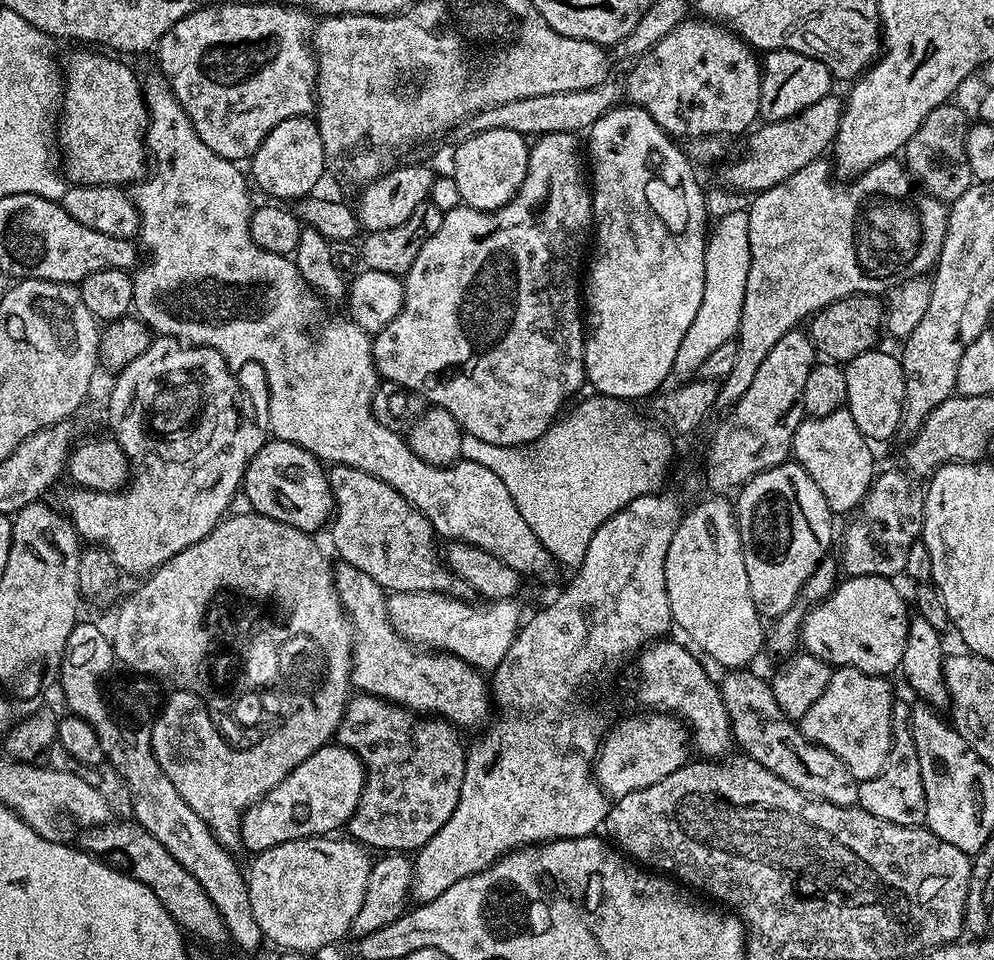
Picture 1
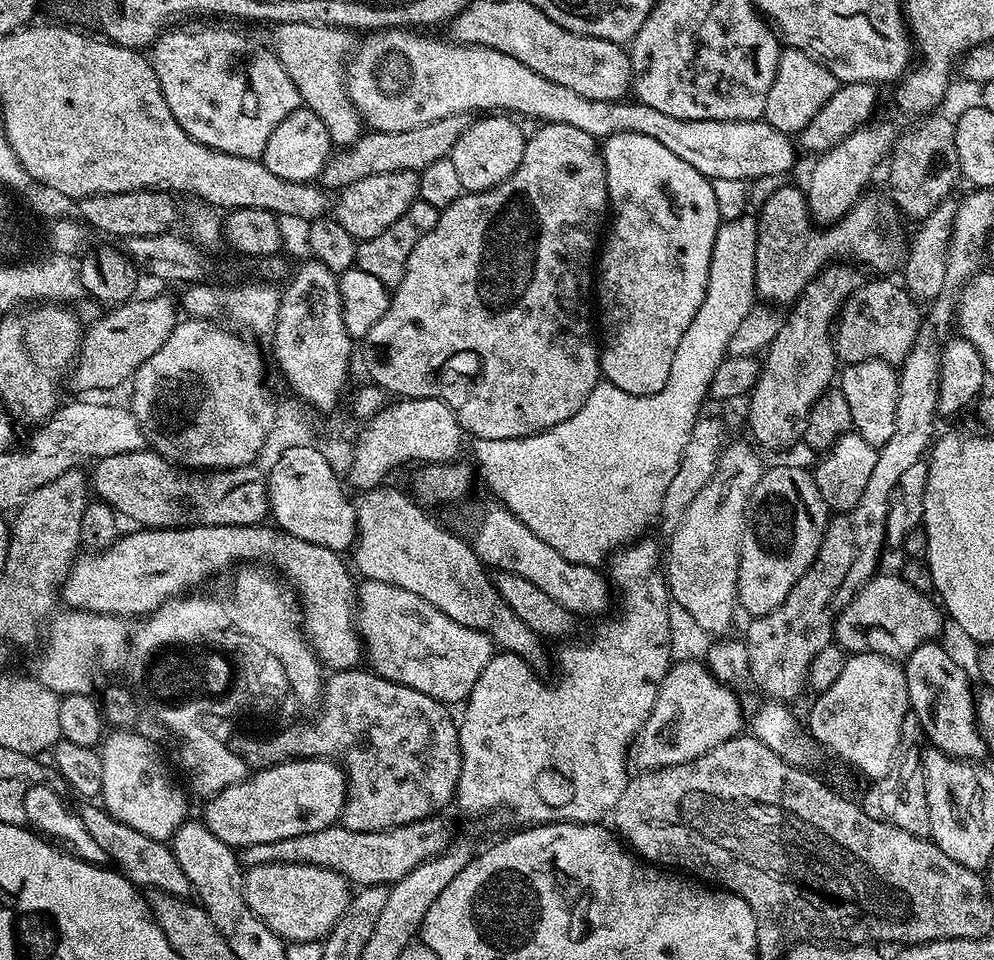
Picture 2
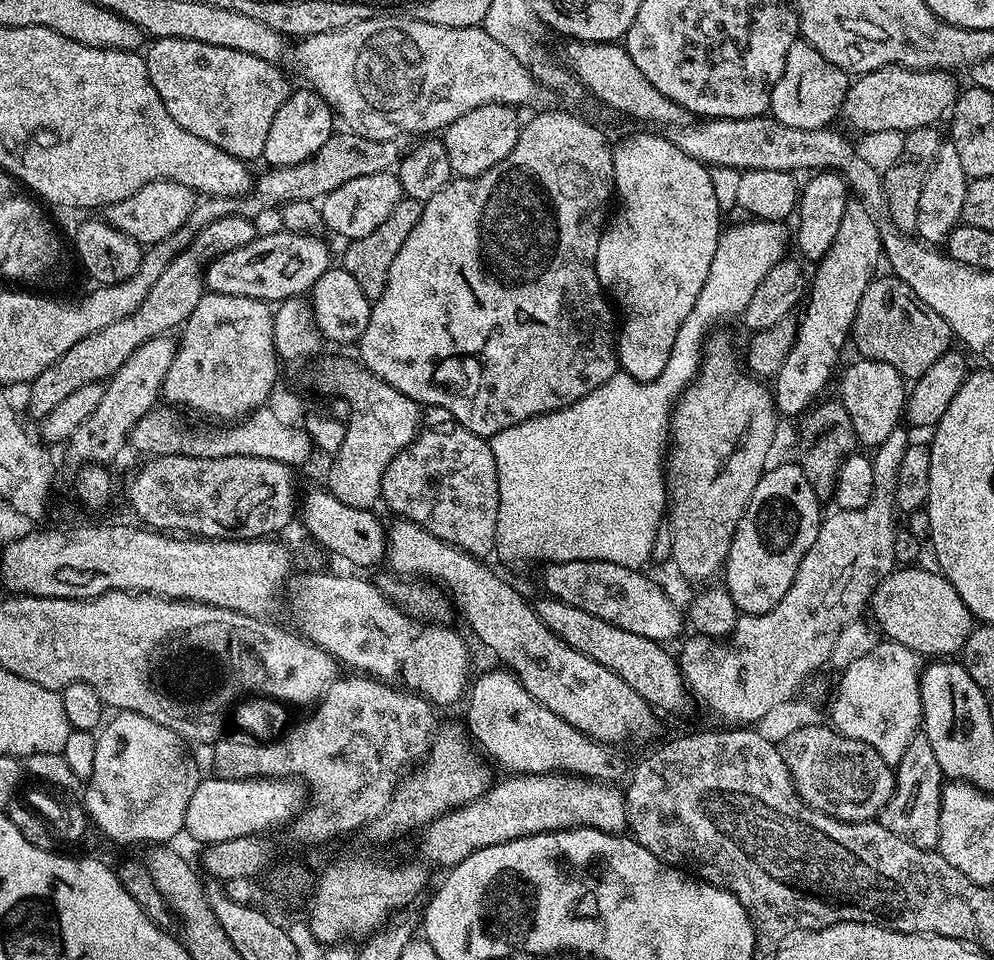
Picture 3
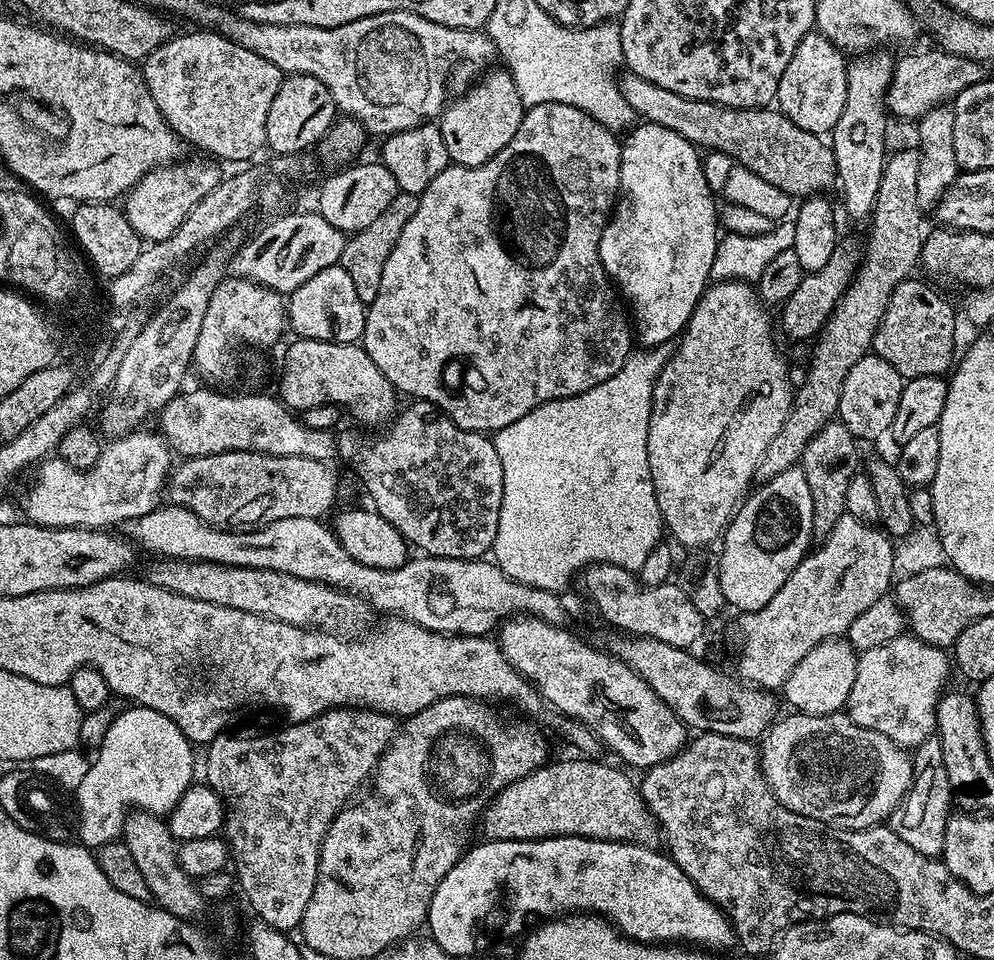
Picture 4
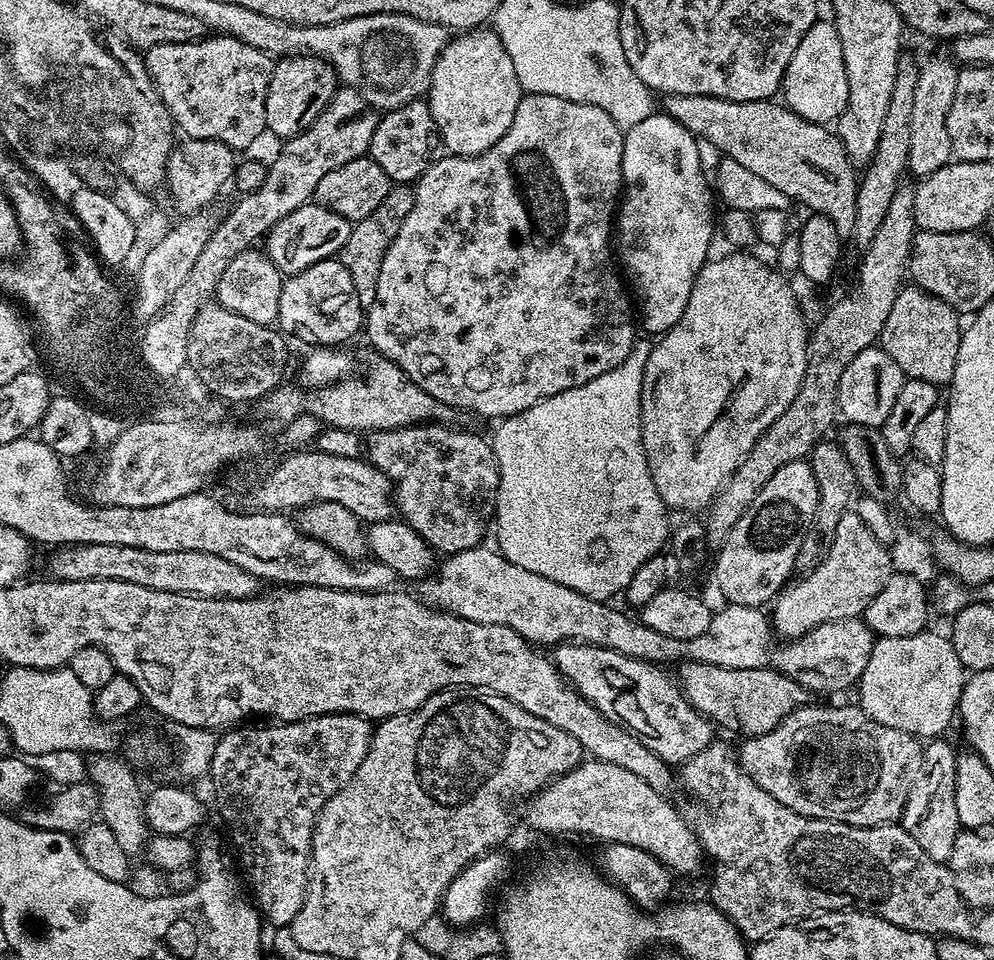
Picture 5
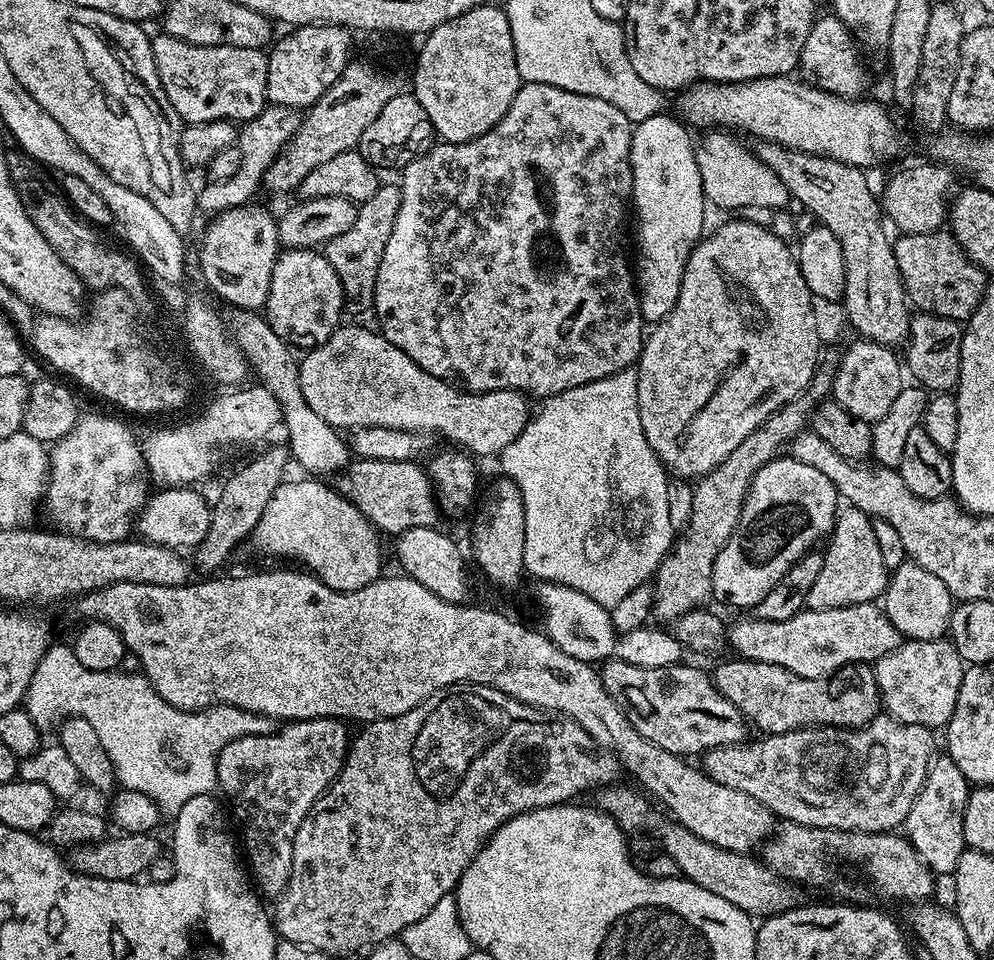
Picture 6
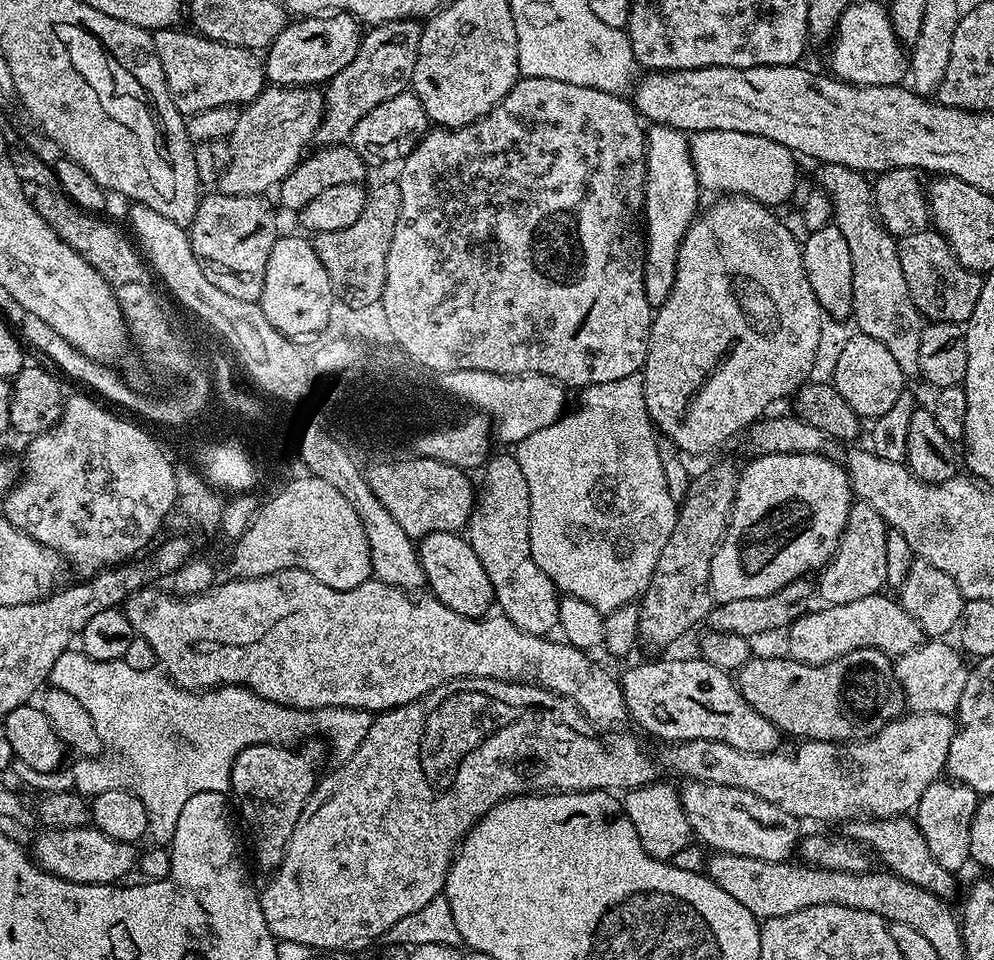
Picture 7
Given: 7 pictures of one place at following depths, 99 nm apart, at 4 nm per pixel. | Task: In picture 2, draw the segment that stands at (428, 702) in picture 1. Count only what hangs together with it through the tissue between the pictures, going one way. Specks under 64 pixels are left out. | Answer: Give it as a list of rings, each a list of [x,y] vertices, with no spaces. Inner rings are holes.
[[[193,523],[192,528],[184,527],[141,527],[132,530],[136,532],[129,536],[128,533],[121,535],[109,548],[88,550],[77,555],[64,579],[63,603],[68,603],[65,605],[77,612],[144,618],[156,612],[168,600],[175,600],[189,590],[199,589],[196,587],[203,580],[210,579],[223,568],[231,569],[245,562],[263,562],[279,570],[289,581],[296,582],[295,591],[304,599],[302,616],[308,619],[306,639],[321,661],[332,670],[355,668],[361,663],[358,584],[352,581],[353,569],[349,561],[348,564],[344,561],[345,557],[341,553],[326,546],[302,542],[302,538],[294,538],[288,532],[282,532],[267,523],[250,526]]]

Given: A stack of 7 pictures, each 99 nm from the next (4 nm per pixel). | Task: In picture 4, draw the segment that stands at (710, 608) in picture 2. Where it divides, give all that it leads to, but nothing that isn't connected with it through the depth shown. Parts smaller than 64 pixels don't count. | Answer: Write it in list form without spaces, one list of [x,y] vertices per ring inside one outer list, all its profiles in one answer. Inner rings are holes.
[[[739,278],[713,283],[704,289],[704,295],[697,302],[694,314],[688,319],[688,325],[684,327],[675,345],[677,346],[676,353],[669,360],[667,357],[666,363],[661,367],[660,374],[656,378],[656,385],[652,391],[650,426],[646,438],[646,450],[650,458],[650,478],[654,482],[654,498],[658,498],[658,510],[661,518],[664,519],[664,527],[669,533],[672,531],[673,538],[671,539],[677,545],[680,543],[684,548],[704,548],[707,544],[714,543],[715,540],[717,543],[723,537],[724,530],[732,520],[736,509],[740,507],[746,493],[753,487],[754,470],[762,454],[766,454],[766,446],[774,442],[774,434],[782,430],[788,413],[794,407],[794,388],[793,385],[788,385],[788,364],[780,357],[779,350],[772,344],[772,320],[768,317],[767,310],[769,311],[764,300],[751,283]]]

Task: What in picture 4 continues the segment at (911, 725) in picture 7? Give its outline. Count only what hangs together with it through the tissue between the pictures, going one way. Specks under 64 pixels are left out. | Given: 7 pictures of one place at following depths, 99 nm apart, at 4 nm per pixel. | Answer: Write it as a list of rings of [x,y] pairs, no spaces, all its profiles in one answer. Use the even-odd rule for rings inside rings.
[[[843,711],[828,713],[825,716],[810,716],[803,714],[791,714],[783,720],[777,719],[772,727],[768,729],[763,737],[762,743],[758,748],[760,757],[760,770],[764,774],[764,780],[768,784],[768,789],[772,791],[776,801],[782,806],[786,806],[792,812],[802,814],[806,818],[814,818],[823,824],[830,824],[833,828],[874,828],[883,825],[885,821],[892,815],[892,811],[902,802],[902,798],[908,793],[908,788],[912,784],[912,761],[909,753],[900,745],[895,744],[890,738],[886,738],[884,734],[878,734],[878,730],[866,730],[862,726],[858,726]]]

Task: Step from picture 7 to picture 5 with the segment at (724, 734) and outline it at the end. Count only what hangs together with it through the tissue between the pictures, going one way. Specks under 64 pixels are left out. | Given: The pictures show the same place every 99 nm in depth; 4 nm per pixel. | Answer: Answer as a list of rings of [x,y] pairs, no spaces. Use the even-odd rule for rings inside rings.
[[[565,642],[555,645],[554,652],[556,669],[581,698],[594,705],[602,715],[615,717],[665,764],[683,765],[685,760],[713,743],[712,721],[696,712],[680,691],[679,683],[673,677],[671,680],[663,667],[623,656],[609,648],[596,648],[593,644]]]

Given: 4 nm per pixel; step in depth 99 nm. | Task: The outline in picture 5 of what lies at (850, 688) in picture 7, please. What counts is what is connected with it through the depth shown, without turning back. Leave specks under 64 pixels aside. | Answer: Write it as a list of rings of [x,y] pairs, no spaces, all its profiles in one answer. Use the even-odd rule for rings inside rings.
[[[697,660],[683,661],[679,668],[680,691],[696,712],[708,717],[713,725],[737,728],[748,738],[774,730],[795,708],[803,708],[809,703],[809,693],[798,681],[772,668],[726,670],[726,666],[700,664]]]

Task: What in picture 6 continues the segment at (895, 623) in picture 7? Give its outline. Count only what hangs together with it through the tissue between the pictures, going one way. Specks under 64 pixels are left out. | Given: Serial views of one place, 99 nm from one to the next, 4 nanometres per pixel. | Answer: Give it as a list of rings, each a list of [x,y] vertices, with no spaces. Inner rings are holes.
[[[877,603],[848,607],[805,608],[786,622],[740,620],[726,632],[726,640],[737,657],[780,665],[799,677],[832,676],[838,669],[857,663],[875,663],[899,648],[904,638]]]

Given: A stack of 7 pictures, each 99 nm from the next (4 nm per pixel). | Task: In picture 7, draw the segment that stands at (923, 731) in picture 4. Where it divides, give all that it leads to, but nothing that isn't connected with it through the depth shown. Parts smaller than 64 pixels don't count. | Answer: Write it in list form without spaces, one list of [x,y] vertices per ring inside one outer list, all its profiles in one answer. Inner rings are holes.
[[[929,639],[895,661],[896,680],[904,692],[904,703],[912,712],[952,714],[959,709],[970,668],[967,663],[964,665],[965,657],[955,647],[944,643],[948,642]]]

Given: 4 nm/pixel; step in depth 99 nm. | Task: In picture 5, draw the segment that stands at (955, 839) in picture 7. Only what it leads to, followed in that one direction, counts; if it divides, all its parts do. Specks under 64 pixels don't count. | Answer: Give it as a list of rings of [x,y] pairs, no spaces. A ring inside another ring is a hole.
[[[932,738],[923,745],[924,761],[920,776],[914,782],[906,798],[902,813],[902,826],[926,850],[931,860],[947,862],[950,850],[954,850],[954,838],[962,831],[958,822],[958,806],[954,802],[954,782],[956,781],[957,749],[947,744],[947,739]]]

